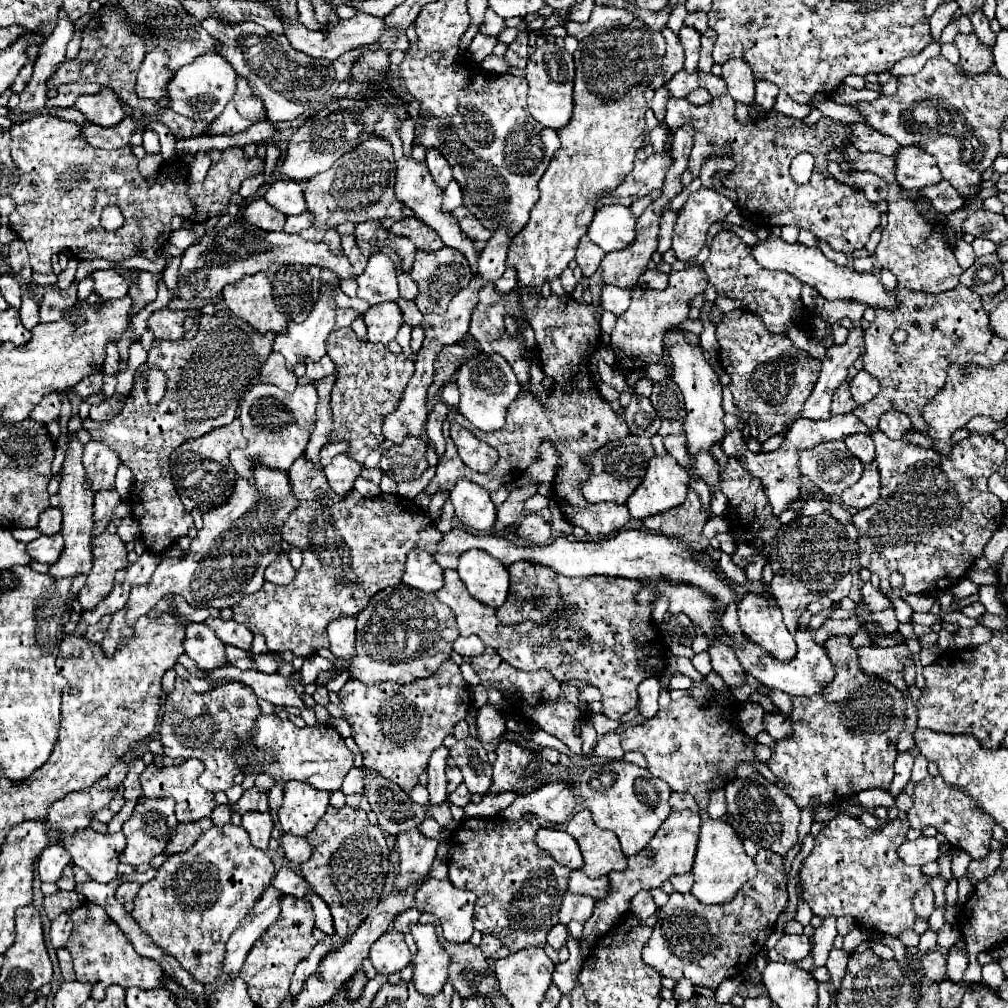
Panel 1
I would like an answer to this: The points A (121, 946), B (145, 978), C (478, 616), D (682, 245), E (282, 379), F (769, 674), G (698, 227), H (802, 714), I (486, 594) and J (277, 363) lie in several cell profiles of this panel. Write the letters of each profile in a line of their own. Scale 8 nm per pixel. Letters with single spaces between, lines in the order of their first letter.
A B
C
D G
E J
F
H
I

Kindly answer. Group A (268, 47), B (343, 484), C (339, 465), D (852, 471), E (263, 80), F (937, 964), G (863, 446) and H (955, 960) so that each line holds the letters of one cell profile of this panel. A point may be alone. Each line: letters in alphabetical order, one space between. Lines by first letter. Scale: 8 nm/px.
A E
B C
D
F
G
H

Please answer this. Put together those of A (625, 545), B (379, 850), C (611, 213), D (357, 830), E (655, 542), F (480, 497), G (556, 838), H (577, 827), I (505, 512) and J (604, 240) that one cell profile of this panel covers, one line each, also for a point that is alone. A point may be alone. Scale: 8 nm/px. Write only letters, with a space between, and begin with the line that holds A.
A E
B D
C J
F
G
H
I

